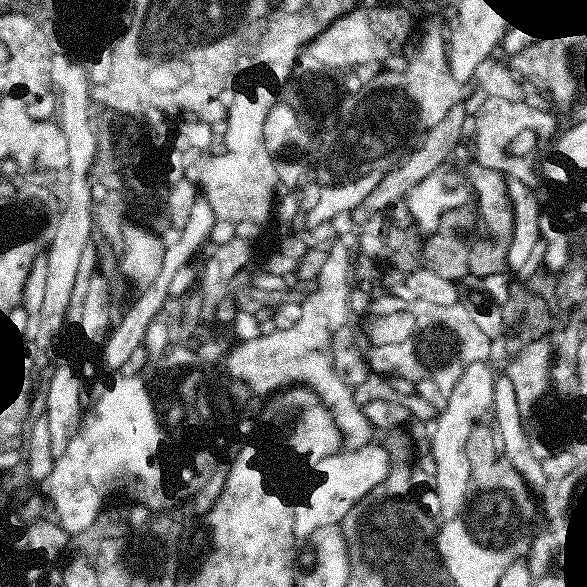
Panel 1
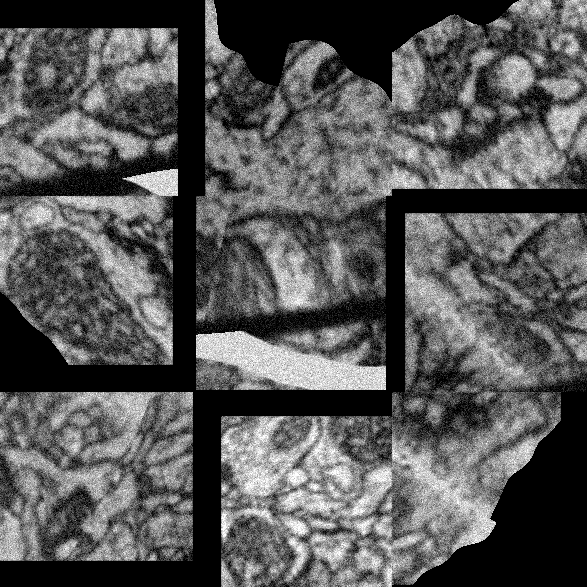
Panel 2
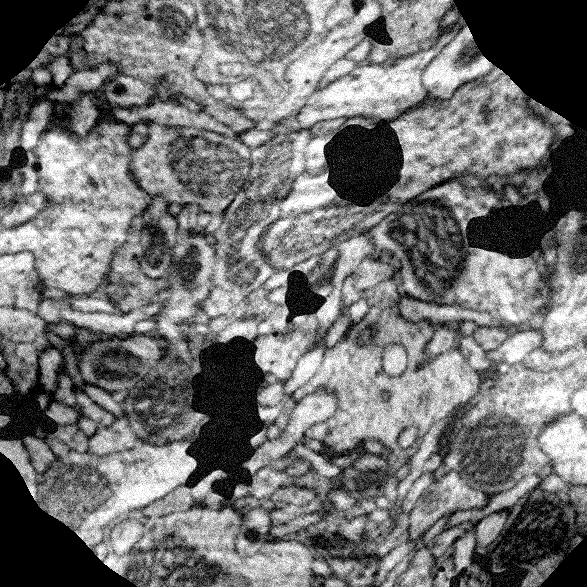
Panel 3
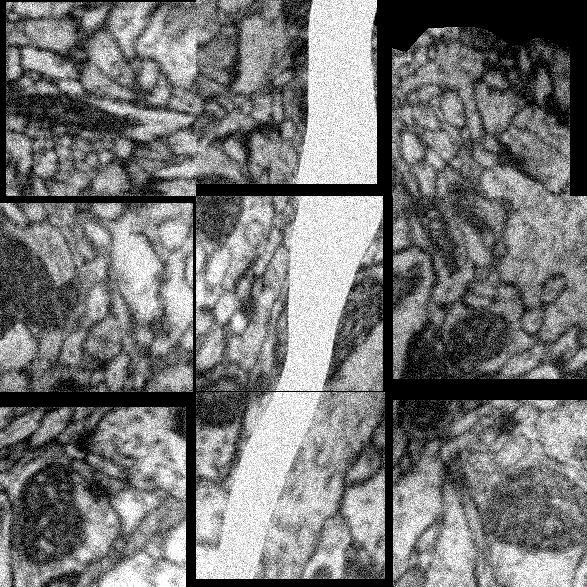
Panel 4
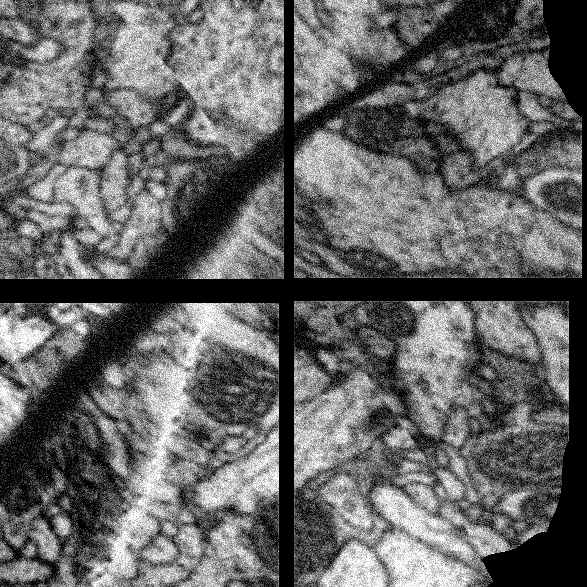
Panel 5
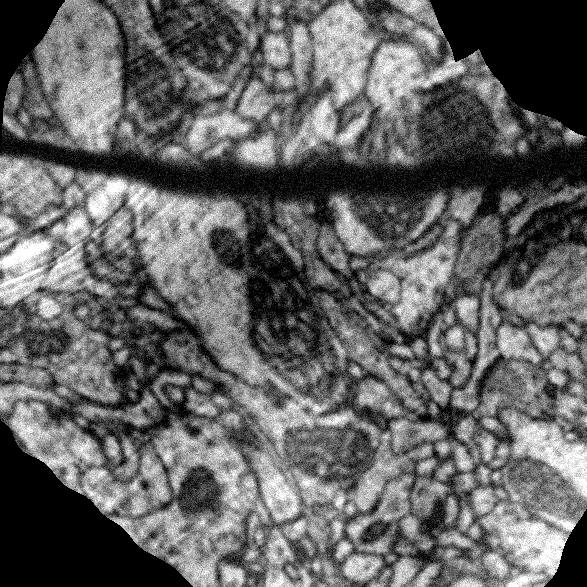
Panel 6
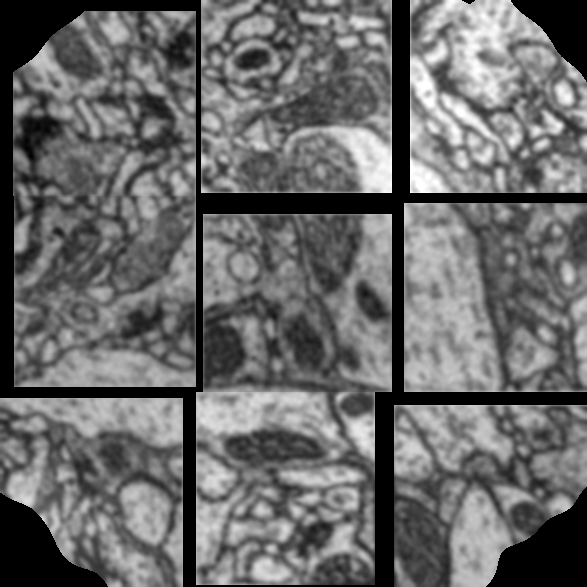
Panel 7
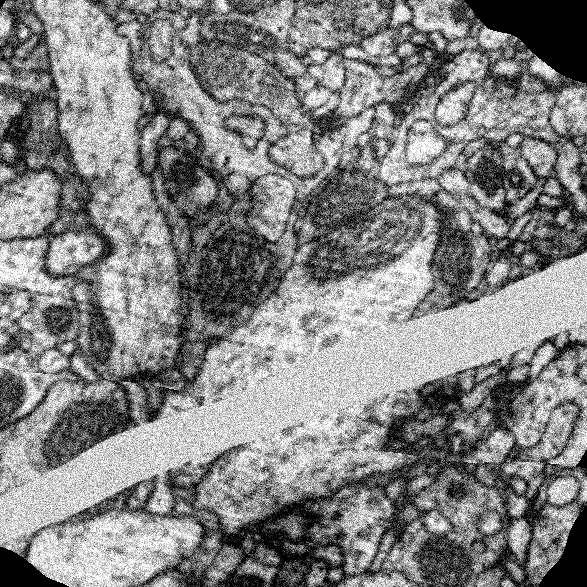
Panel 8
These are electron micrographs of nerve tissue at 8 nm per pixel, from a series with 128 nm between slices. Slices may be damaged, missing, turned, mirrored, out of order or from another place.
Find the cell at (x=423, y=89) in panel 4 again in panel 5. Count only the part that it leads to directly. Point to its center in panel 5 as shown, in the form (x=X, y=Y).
(x=80, y=187)

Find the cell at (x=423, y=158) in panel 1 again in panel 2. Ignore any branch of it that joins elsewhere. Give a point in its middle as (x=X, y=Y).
(x=32, y=164)

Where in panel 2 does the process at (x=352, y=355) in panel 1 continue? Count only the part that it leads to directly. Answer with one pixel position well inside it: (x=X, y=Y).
(x=127, y=43)

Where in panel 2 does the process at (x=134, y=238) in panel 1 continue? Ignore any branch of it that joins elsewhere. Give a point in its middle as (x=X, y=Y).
(x=97, y=483)

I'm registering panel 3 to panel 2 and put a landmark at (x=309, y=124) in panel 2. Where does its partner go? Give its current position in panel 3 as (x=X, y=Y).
(x=460, y=106)

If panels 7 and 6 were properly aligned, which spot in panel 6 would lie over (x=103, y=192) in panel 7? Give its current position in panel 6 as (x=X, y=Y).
(x=497, y=369)

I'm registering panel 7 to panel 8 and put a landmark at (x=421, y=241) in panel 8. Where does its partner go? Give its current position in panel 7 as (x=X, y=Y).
(x=327, y=123)

